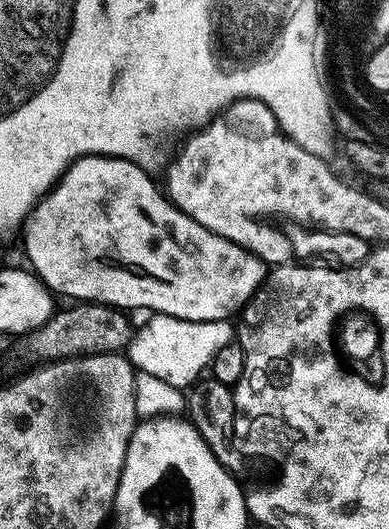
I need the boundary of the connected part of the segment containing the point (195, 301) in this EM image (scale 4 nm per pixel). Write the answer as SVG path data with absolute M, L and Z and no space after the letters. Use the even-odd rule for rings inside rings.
M84 155L82 159L75 160L62 175L59 176L54 187L49 192L49 197L40 199L28 211L21 223L23 229L23 247L27 250L27 259L30 270L42 279L47 290L56 296L68 295L71 301L86 301L89 303L106 303L109 307L132 309L131 307L152 307L155 313L166 313L178 319L189 321L217 321L218 319L230 320L231 314L242 312L247 306L252 295L263 285L265 278L265 264L256 255L251 255L236 243L230 243L225 237L214 235L205 230L197 221L193 221L184 211L180 211L162 190L155 188L155 183L150 179L148 172L136 163L127 159L117 159L114 155Z

